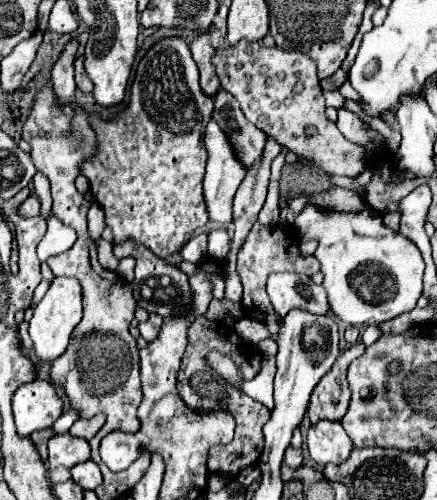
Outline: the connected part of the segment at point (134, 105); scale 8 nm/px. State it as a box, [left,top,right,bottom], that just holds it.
[80,37,214,259]

